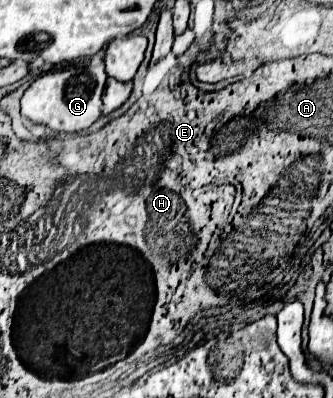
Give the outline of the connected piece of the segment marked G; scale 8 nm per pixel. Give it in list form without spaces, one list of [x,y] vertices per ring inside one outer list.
[[[104,66],[88,68],[64,68],[46,72],[36,78],[22,96],[22,114],[36,122],[44,124],[54,132],[80,132],[90,128],[102,116],[102,92],[104,92],[106,72]]]

